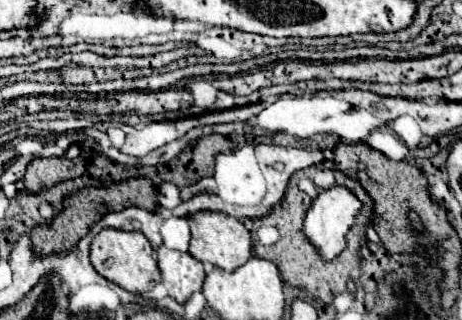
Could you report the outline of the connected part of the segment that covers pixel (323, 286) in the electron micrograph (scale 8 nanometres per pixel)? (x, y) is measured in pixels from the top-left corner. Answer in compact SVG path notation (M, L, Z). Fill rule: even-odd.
M297 171L291 177L281 203L277 203L277 207L273 207L273 211L267 217L253 219L253 227L273 225L281 233L281 239L275 245L269 245L269 247L261 245L259 239L253 235L253 253L261 259L273 261L279 267L285 283L289 283L293 287L301 287L301 289L313 293L315 299L319 299L323 303L329 303L331 297L335 293L341 293L345 289L347 281L351 279L351 261L345 261L345 257L347 259L351 257L351 245L345 251L341 251L341 255L337 255L337 259L333 259L333 261L325 261L325 259L321 259L321 255L317 255L317 247L313 247L313 243L309 243L309 239L305 239L305 233L301 231L301 227L303 227L305 213L309 211L309 207L313 203L313 197L319 195L319 189L315 189L313 185L303 185L301 187L303 181L307 181L303 171Z

